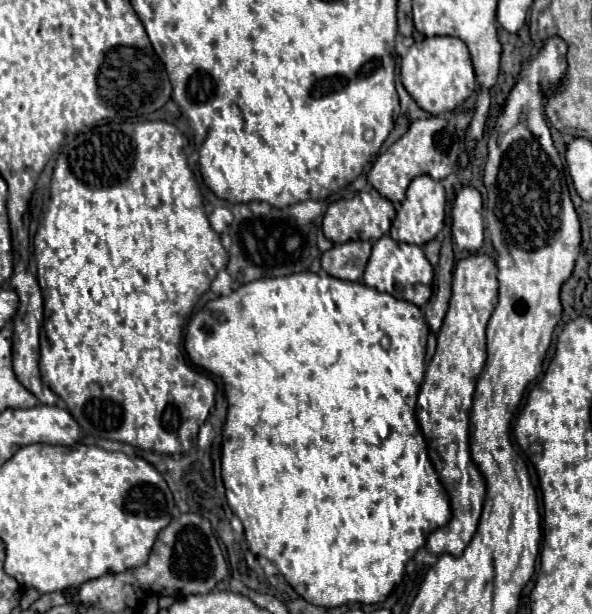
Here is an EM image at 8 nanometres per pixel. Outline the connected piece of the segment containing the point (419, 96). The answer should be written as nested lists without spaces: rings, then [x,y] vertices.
[[[433,36],[415,42],[401,60],[401,82],[417,106],[433,116],[439,112],[453,112],[477,88],[469,50],[459,38],[451,36]]]

